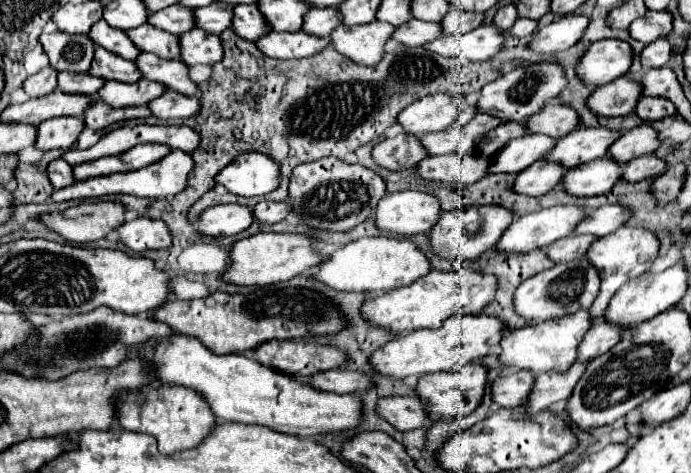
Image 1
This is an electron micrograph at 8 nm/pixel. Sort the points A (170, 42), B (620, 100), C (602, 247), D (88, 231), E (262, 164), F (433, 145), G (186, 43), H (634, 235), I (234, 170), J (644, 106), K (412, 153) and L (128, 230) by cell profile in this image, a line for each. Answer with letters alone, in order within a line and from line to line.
A
B
C H
D
E I
F
G
J
K
L

